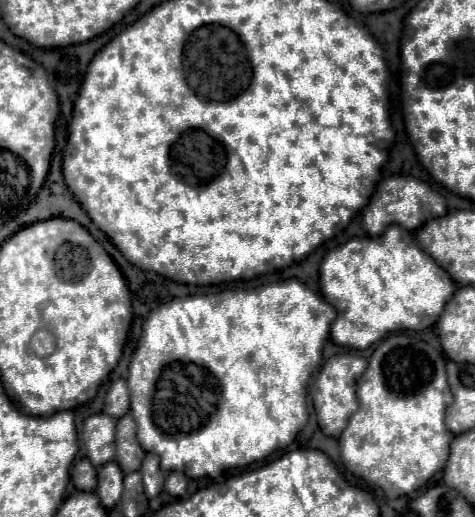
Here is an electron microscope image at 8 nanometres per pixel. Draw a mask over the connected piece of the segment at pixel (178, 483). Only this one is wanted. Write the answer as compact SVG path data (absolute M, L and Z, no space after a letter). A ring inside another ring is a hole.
M170 471L168 477L166 477L166 485L164 489L174 495L174 497L182 497L186 493L186 485L188 485L188 479L184 473L180 471Z

